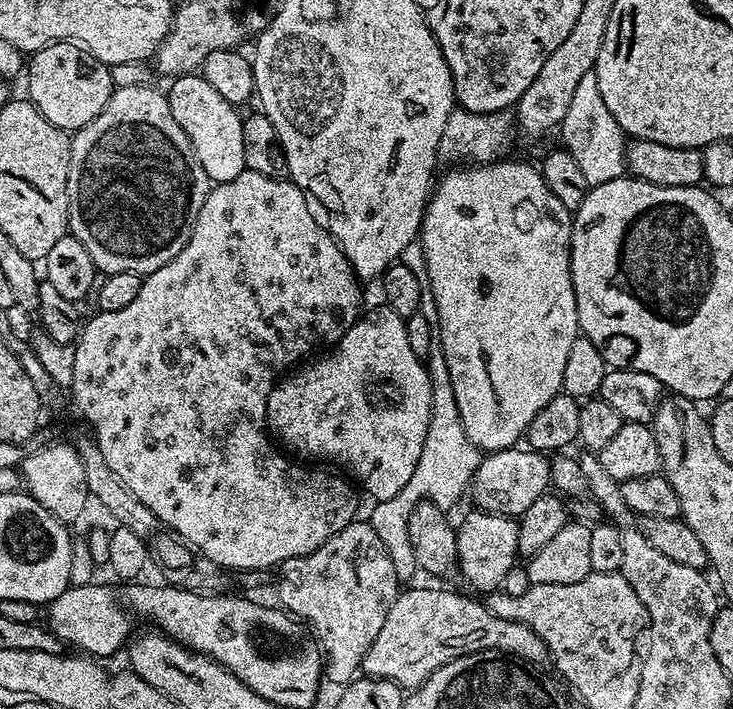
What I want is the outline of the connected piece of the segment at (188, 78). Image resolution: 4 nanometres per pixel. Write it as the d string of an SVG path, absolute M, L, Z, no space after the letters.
M200 74L178 76L169 84L172 85L166 88L166 95L170 114L174 114L174 122L178 122L182 130L186 130L186 138L190 138L190 146L194 150L196 161L200 163L202 170L206 170L209 181L225 184L238 178L238 174L242 174L246 169L242 146L242 116L241 113L236 113L239 112L237 105L226 102L226 98L222 98L222 94L218 94L218 90L214 90L214 86L210 86L210 82L206 82Z

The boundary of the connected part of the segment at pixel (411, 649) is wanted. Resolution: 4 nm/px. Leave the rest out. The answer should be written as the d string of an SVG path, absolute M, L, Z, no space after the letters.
M408 588L399 593L390 606L390 614L386 614L386 622L382 630L378 630L378 638L374 638L374 646L366 650L363 675L378 680L392 680L399 684L401 689L411 690L419 688L430 678L434 670L446 666L446 662L469 656L475 652L499 652L516 657L517 660L529 660L531 664L541 666L549 663L550 657L546 642L530 630L522 622L514 622L510 618L494 615L483 599L475 595L463 596L460 592L451 592L448 588Z

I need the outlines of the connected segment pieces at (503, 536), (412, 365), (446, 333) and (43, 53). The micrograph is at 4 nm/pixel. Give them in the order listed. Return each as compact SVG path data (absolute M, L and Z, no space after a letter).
M472 510L472 513L465 518L456 528L456 558L458 561L459 575L464 575L464 580L472 589L480 594L491 594L499 589L502 578L511 568L518 564L518 523L513 517L499 516L489 512Z
M387 306L376 308L373 312L365 311L335 344L336 352L306 365L293 376L277 379L273 384L268 395L271 435L276 438L281 436L296 452L309 452L312 456L341 464L345 468L343 471L372 495L373 501L394 498L394 494L398 494L398 490L414 478L414 466L418 466L422 442L426 442L432 383L425 361L410 350L405 317Z
M497 158L491 162L476 162L471 166L456 166L444 177L435 181L424 207L424 220L420 223L418 243L424 251L424 261L428 271L427 283L430 285L434 304L438 310L441 338L439 351L446 358L446 370L450 374L450 382L454 386L454 402L458 402L458 414L462 418L462 426L474 446L485 453L500 452L521 443L522 437L530 426L530 418L550 402L550 398L561 395L564 386L566 357L570 355L570 345L580 332L578 322L578 306L572 289L570 274L570 238L572 237L573 213L554 194L550 194L550 186L542 178L539 167L523 164L520 160L503 160Z
M53 42L31 53L26 64L27 76L27 99L47 120L54 122L54 126L69 134L75 134L82 126L94 122L114 91L111 67L91 56L79 44Z

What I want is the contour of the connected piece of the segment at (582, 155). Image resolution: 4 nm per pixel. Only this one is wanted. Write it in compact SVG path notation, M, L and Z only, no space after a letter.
M595 71L585 74L578 81L578 86L574 89L574 98L570 102L570 107L566 109L566 118L560 124L558 135L564 139L562 141L564 151L570 154L570 158L574 158L574 162L578 162L590 186L610 182L625 175L626 137L618 122L614 122L614 114L610 114L602 93L598 91Z

